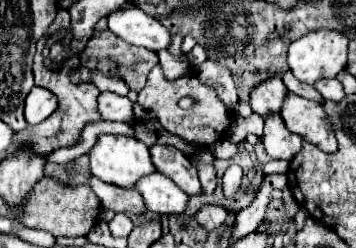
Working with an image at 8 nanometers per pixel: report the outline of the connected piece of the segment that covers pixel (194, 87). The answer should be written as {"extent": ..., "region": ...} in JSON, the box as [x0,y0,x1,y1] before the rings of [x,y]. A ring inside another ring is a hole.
{"extent":[137,66,230,146],"region":[[[154,66],[150,70],[146,86],[138,92],[137,103],[146,111],[156,112],[160,124],[168,132],[172,132],[176,136],[182,136],[182,138],[188,138],[188,142],[196,142],[196,146],[214,144],[216,140],[220,140],[226,134],[224,130],[228,130],[228,126],[230,126],[230,114],[228,114],[226,106],[216,98],[216,94],[212,94],[212,90],[208,90],[208,86],[200,84],[200,80],[192,74],[186,74],[180,80],[168,82],[164,78],[160,66]],[[184,96],[194,98],[194,102],[196,102],[194,108],[182,110],[178,106],[178,100],[184,98]]]}

